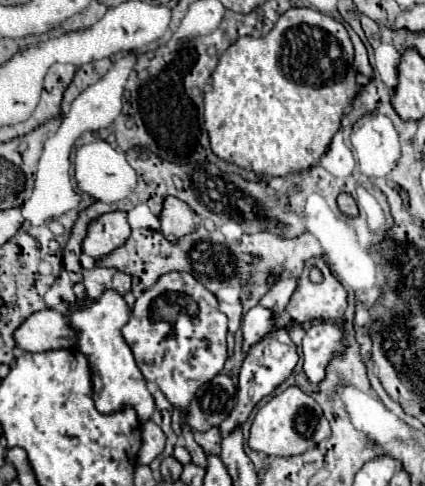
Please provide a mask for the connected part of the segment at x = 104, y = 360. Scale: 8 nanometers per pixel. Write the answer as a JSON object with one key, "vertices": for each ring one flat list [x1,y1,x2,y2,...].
{"vertices":[[105,291,99,301,91,301,89,297,85,301,73,301,67,303,73,327,79,333,79,351,87,355,91,373,93,373,93,401,99,413,111,415,119,411,121,407,133,407,137,411,139,423,145,423,151,419,155,411,153,395,147,389,147,381,141,375,133,353,129,351,129,345,125,343,121,329,129,321,129,307,123,301,121,295,115,291]]}

